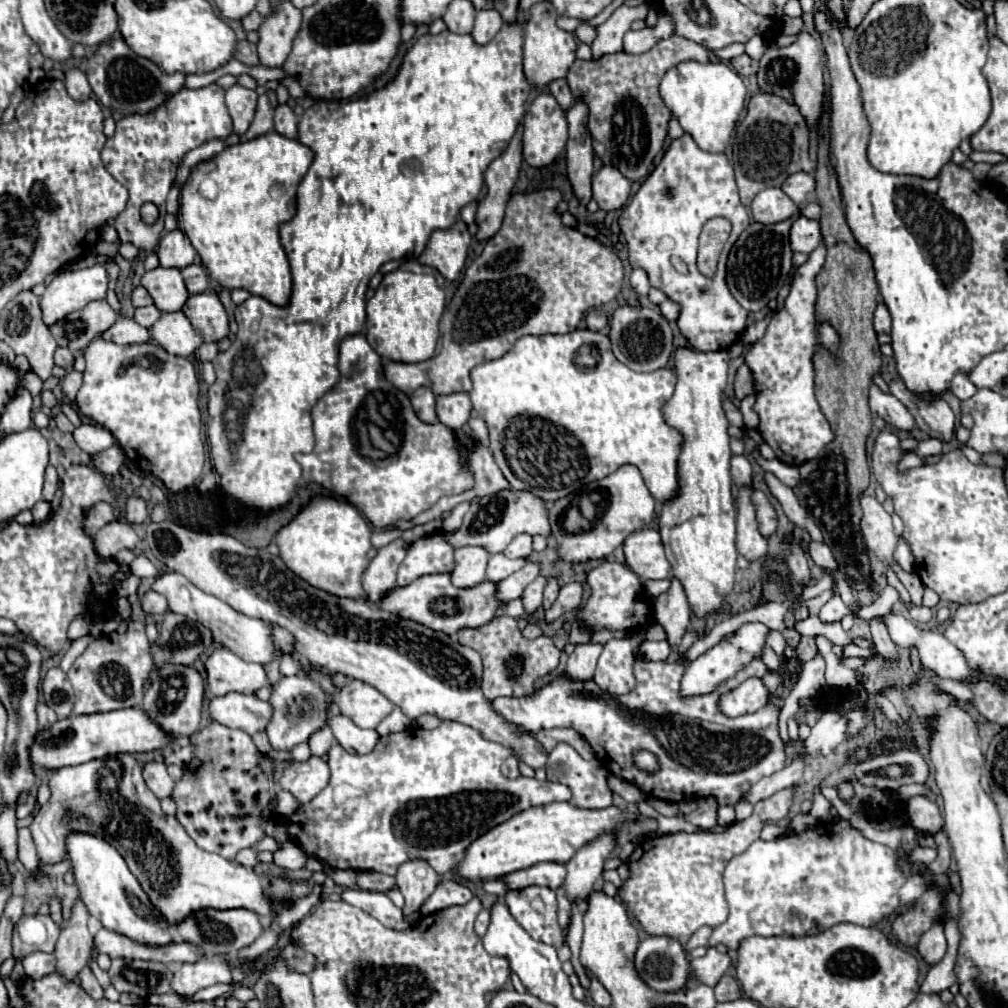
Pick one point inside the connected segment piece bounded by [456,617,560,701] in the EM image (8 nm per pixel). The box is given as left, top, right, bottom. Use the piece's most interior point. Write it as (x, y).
(512, 664)

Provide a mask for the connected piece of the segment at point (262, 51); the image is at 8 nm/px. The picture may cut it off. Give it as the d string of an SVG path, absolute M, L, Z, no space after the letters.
M284 1L276 13L272 13L258 35L258 59L262 67L282 67L292 51L292 43L302 25L302 11L290 1Z

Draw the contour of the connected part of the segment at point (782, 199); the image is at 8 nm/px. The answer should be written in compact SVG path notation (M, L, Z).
M764 189L754 197L750 211L758 223L778 223L798 213L798 205L782 189Z

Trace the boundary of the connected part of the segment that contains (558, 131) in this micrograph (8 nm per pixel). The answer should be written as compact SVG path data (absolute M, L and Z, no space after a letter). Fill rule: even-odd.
M540 93L528 105L528 111L524 117L524 159L526 163L536 169L554 165L556 159L564 153L566 139L568 139L568 123L566 123L564 111L560 109L560 105L550 93Z

